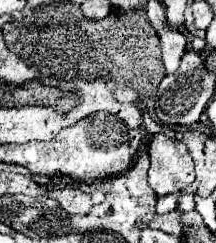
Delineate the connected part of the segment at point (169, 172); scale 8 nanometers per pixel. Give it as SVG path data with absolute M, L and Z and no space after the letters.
M153 135L151 141L151 187L163 197L177 193L195 181L193 159L179 139Z

